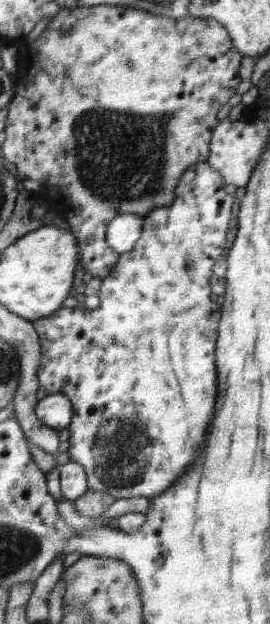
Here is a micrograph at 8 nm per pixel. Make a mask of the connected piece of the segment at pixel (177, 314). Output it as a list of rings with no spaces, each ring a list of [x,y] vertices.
[[[206,162],[198,163],[187,168],[179,178],[175,190],[175,200],[167,206],[155,208],[143,217],[142,231],[138,241],[130,252],[120,255],[115,269],[103,279],[97,293],[100,304],[95,309],[77,307],[60,308],[53,315],[32,321],[37,331],[41,346],[41,362],[37,369],[39,386],[49,395],[64,395],[73,406],[73,416],[69,423],[69,448],[67,450],[71,461],[82,464],[86,469],[91,492],[103,492],[116,499],[131,497],[159,496],[171,488],[189,470],[195,458],[203,454],[207,428],[211,424],[216,404],[217,392],[217,365],[215,364],[215,348],[218,338],[218,322],[221,316],[220,303],[211,301],[211,285],[209,278],[212,275],[215,260],[222,257],[227,241],[227,226],[231,217],[234,196],[225,192],[226,183],[218,170],[209,167]]]

